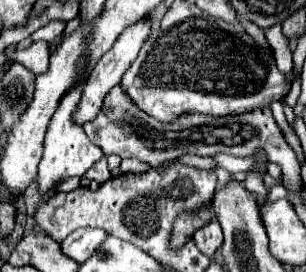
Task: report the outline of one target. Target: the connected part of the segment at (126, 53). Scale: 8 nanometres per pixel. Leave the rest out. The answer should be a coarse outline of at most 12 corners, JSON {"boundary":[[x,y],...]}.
{"boundary":[[140,19],[92,69],[74,121],[98,115],[152,29]]}

